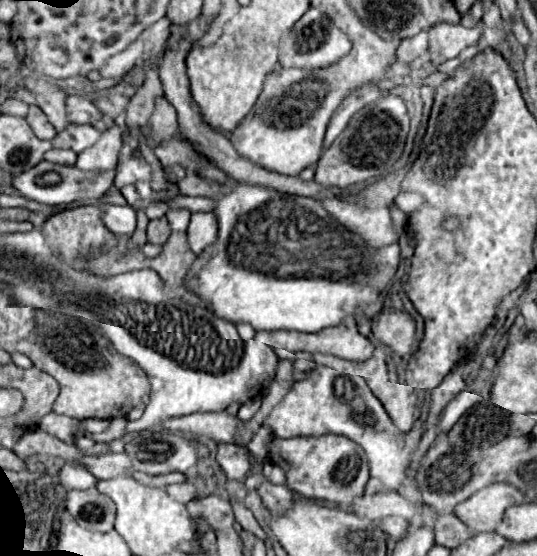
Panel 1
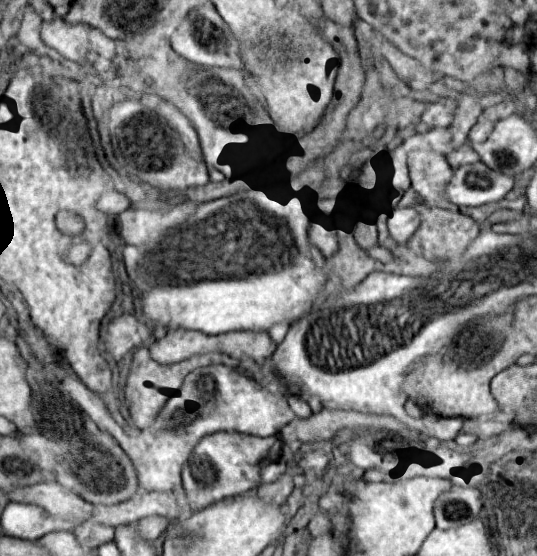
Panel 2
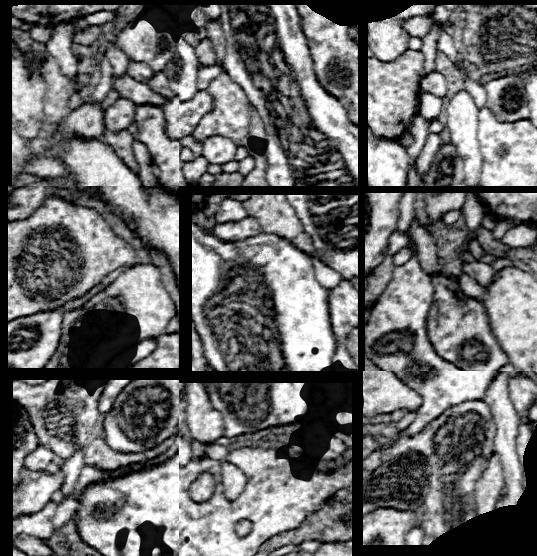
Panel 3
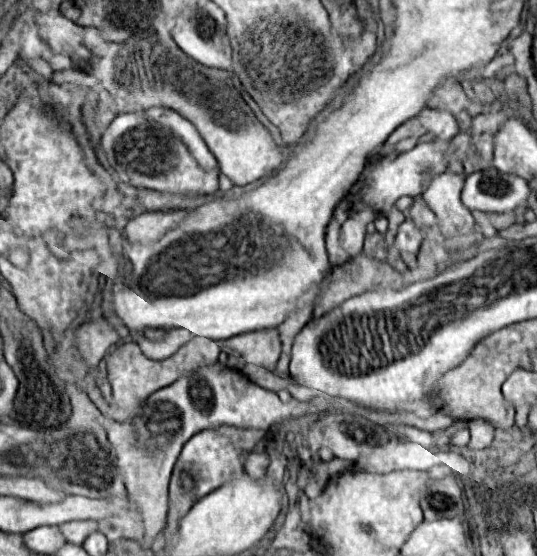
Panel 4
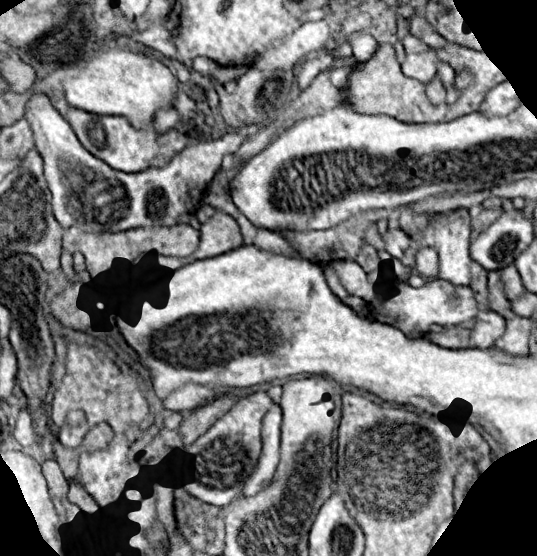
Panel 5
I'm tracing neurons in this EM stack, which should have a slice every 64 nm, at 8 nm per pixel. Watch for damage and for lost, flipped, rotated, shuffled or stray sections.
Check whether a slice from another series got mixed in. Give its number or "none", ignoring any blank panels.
none

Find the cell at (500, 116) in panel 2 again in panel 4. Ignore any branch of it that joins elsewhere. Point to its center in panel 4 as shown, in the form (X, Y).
(492, 122)

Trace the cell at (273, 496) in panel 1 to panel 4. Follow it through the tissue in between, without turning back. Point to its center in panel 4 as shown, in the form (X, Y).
(278, 462)

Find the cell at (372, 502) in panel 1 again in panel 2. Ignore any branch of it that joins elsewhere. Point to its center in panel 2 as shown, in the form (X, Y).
(143, 504)

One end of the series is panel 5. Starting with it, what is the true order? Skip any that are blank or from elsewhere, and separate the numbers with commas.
5, 4, 3, 2, 1

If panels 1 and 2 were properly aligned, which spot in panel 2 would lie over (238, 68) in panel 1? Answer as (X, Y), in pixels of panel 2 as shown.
(286, 70)

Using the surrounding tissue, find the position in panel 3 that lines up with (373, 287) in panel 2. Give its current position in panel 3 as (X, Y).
(277, 177)

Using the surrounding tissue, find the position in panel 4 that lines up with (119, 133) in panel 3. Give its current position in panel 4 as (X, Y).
(426, 122)

